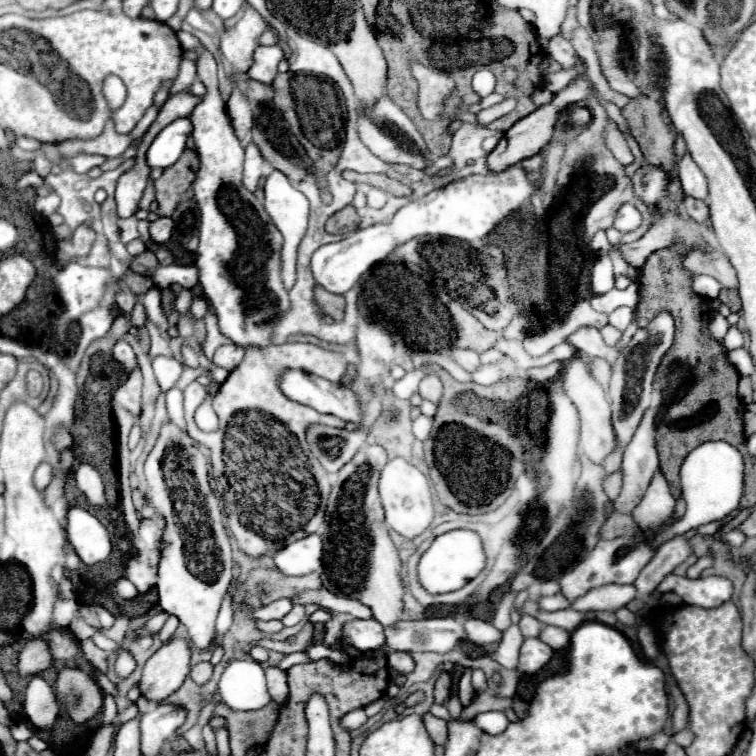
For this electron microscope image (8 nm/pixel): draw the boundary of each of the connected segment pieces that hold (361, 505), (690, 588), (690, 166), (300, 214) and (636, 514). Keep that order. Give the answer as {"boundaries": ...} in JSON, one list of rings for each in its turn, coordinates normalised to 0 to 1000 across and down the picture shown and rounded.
{"boundaries":[[[[488,589],[448,623],[438,660],[446,668],[438,679],[438,702],[427,724],[427,774],[443,787],[464,790],[491,806],[493,819],[507,829],[522,829],[533,813],[530,737],[520,721],[499,652],[499,634],[512,612],[512,599],[501,589]]],[[[882,761],[874,774],[869,776],[872,784],[896,784],[903,798],[922,800],[933,806],[946,806],[946,798],[959,798],[967,792],[970,771],[959,763],[898,763],[898,761]]],[[[906,202],[903,210],[896,216],[896,231],[898,231],[906,258],[919,261],[919,263],[935,261],[935,234],[925,224],[925,218],[914,210],[911,202]]],[[[361,226],[351,242],[351,279],[361,290],[364,300],[374,308],[377,321],[374,321],[374,332],[372,332],[372,343],[374,343],[374,361],[372,364],[374,364],[377,380],[385,382],[390,377],[390,369],[393,369],[393,329],[396,329],[396,321],[406,306],[409,266],[398,253],[393,253],[385,245],[385,239],[372,226]]],[[[866,623],[856,652],[851,655],[848,665],[837,673],[837,687],[845,692],[845,697],[858,700],[858,710],[874,692],[880,692],[893,673],[893,657],[885,647],[885,639],[877,628],[877,623]]]]}

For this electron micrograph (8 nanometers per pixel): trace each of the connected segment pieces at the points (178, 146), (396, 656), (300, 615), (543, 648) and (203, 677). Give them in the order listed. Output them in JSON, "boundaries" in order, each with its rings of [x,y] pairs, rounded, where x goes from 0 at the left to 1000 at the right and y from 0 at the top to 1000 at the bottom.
{"boundaries":[[[[234,157],[231,163],[221,165],[194,197],[194,218],[200,224],[221,224],[226,221],[245,197],[247,179],[253,176],[250,157]]],[[[520,864],[517,869],[515,869],[515,882],[517,882],[517,888],[522,888],[522,890],[528,890],[528,893],[536,893],[536,890],[541,890],[541,888],[546,888],[546,882],[549,882],[549,877],[546,877],[546,872],[538,866],[538,864]]],[[[388,800],[388,806],[372,819],[374,821],[374,827],[377,829],[388,829],[388,827],[393,827],[393,824],[398,824],[403,819],[403,800]]],[[[697,845],[689,856],[689,869],[687,869],[687,888],[705,893],[710,888],[716,888],[726,872],[731,869],[731,858],[713,848],[713,845]]],[[[266,874],[266,877],[253,882],[253,896],[261,906],[271,906],[276,901],[279,890],[282,890],[282,880],[276,874]]]]}

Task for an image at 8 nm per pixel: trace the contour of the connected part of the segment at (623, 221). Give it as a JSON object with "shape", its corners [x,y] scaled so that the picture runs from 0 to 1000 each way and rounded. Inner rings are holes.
{"shape":[[[827,269],[816,279],[816,287],[813,287],[813,295],[811,295],[811,300],[819,303],[824,311],[845,303],[848,298],[851,298],[851,284],[843,279],[843,274],[837,269]]]}

